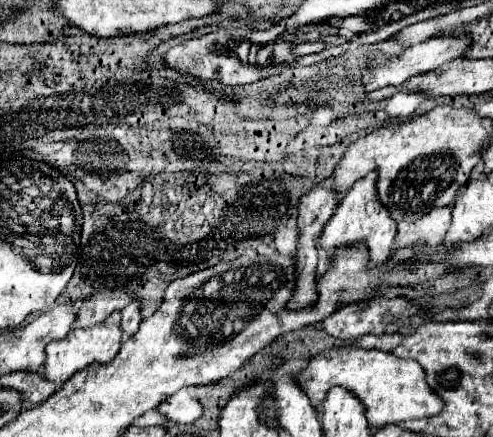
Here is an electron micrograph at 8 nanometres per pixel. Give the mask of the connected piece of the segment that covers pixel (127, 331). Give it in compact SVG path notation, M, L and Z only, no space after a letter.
M130 302L128 306L124 306L120 310L120 328L122 328L122 342L126 342L136 330L138 330L138 324L140 324L140 302Z

